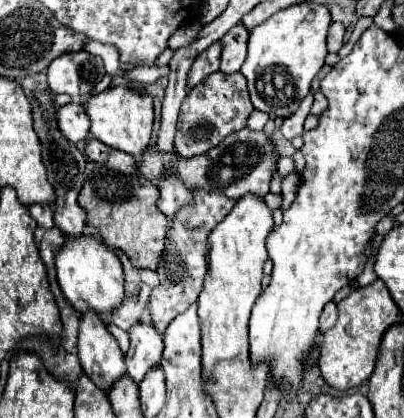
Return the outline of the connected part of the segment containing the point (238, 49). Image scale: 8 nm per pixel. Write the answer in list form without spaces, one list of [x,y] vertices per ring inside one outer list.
[[[236,25],[232,27],[224,37],[224,49],[222,49],[222,63],[220,63],[220,71],[222,73],[236,73],[242,63],[246,61],[246,43],[248,43],[248,29],[244,25]]]

